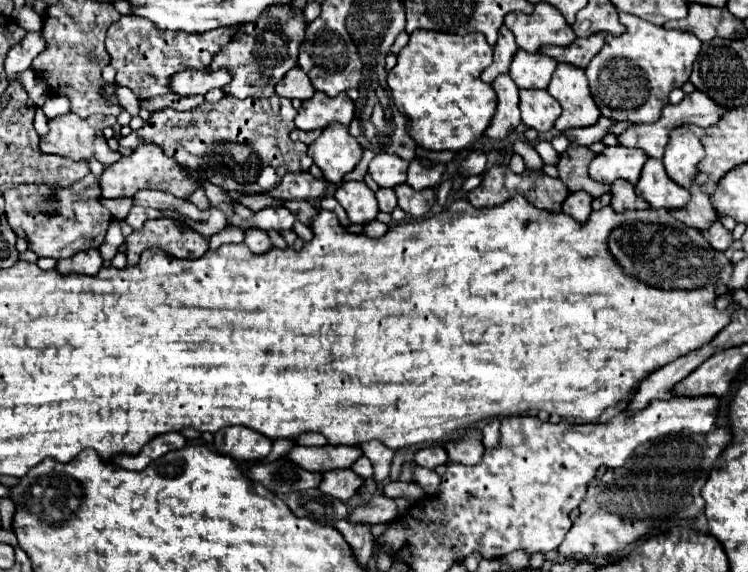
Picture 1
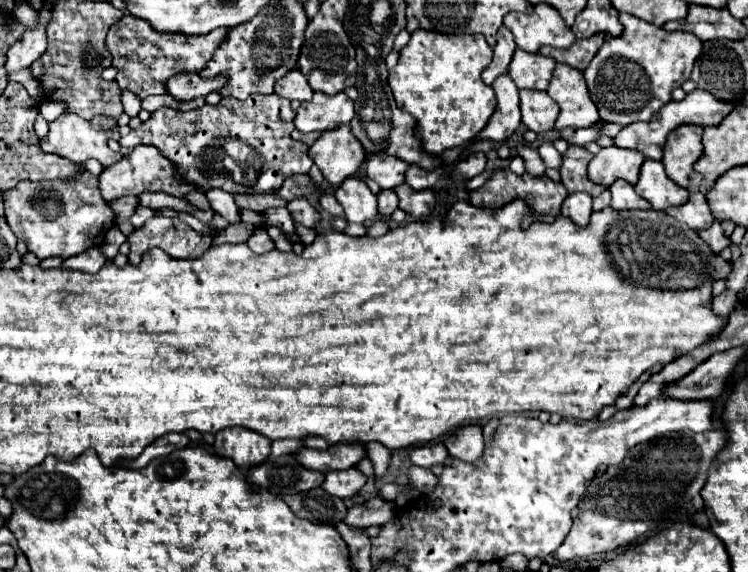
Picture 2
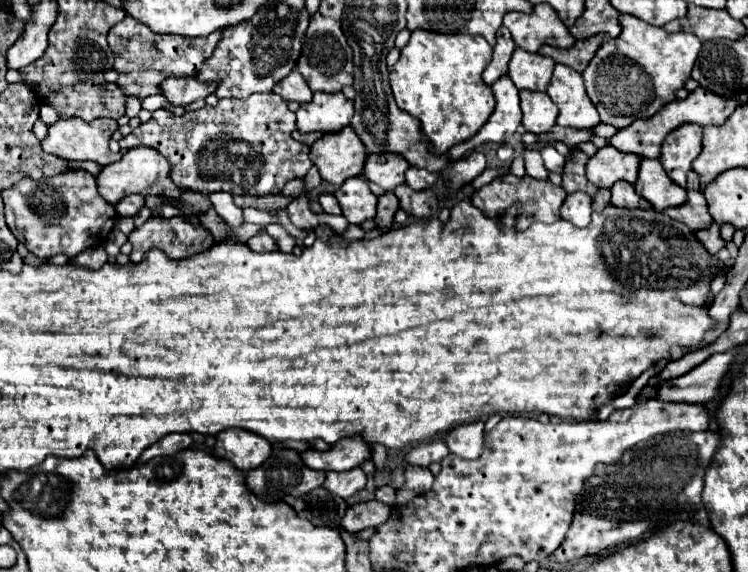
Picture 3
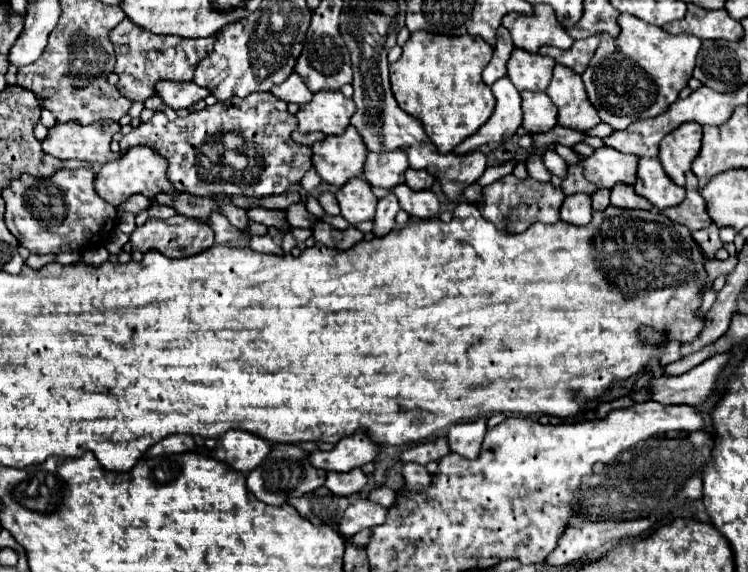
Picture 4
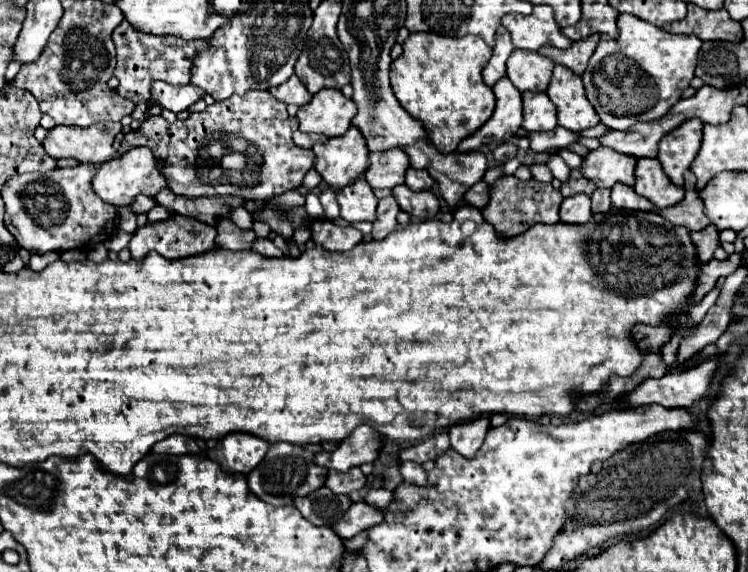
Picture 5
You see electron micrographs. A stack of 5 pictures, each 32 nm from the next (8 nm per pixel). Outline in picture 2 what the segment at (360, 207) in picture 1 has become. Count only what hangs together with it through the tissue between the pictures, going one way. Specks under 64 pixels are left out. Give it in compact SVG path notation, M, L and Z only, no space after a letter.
M362 178L344 180L334 192L334 196L342 204L348 222L362 224L364 220L374 220L378 216L376 196L370 192Z

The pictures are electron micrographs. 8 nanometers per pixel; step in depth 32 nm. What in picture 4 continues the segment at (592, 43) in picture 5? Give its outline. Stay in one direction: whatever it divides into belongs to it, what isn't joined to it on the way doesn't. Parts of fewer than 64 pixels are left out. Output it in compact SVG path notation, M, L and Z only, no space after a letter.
M588 36L584 40L576 40L572 44L572 48L568 50L560 50L560 48L552 48L552 46L544 46L538 50L538 54L542 56L550 56L552 60L556 60L562 66L572 68L576 74L582 74L590 62L590 58L594 56L596 48L600 44L600 36Z

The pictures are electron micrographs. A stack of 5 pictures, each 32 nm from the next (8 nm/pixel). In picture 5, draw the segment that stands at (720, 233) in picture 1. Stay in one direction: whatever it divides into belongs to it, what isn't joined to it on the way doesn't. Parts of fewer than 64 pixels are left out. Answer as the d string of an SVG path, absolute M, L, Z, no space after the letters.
M712 224L700 232L692 232L690 234L692 238L692 244L696 246L696 256L702 264L710 262L712 260L712 254L714 250L718 248L718 232L716 228L712 228Z

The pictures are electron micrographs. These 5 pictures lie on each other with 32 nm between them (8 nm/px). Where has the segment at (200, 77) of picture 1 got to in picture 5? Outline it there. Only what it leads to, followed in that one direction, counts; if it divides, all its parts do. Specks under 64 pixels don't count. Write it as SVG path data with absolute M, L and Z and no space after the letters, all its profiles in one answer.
M156 82L150 88L150 100L160 106L166 108L174 114L188 110L196 100L204 98L204 90L196 88L194 84L184 84L184 86L172 86L172 84L164 84L164 82Z

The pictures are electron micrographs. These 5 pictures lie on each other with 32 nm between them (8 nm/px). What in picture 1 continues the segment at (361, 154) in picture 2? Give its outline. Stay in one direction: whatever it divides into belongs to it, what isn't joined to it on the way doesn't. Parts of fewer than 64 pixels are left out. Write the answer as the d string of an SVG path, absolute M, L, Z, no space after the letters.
M330 124L322 130L320 138L308 146L308 156L322 170L330 184L340 184L342 178L356 168L362 158L362 146L350 136L348 126Z

